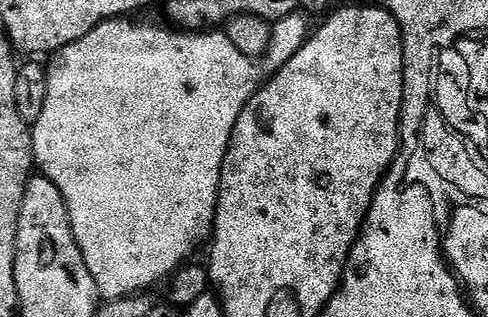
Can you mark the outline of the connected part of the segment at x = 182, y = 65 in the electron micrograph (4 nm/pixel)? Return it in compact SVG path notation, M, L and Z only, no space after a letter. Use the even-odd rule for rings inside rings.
M121 17L121 18L118 18L118 19L111 19L111 20L110 20L110 21L106 21L106 22L105 22L105 23L100 23L100 24L98 24L98 26L97 26L97 27L96 27L96 28L94 28L94 29L93 29L93 30L92 30L92 31L91 31L91 32L90 32L90 33L86 33L86 37L82 37L82 38L81 38L81 39L79 39L79 40L78 40L78 41L74 41L74 42L73 42L73 43L72 43L72 44L71 44L71 45L69 45L69 46L68 46L68 47L63 47L63 48L62 48L62 49L61 49L61 51L58 51L58 52L55 52L55 55L54 55L54 58L53 58L53 59L52 59L52 60L51 60L51 62L52 62L52 61L53 61L53 63L52 63L52 68L51 68L51 67L50 67L50 66L49 66L49 67L48 67L48 68L47 68L47 71L46 71L46 74L47 74L47 76L48 76L48 88L47 88L47 89L46 89L46 106L44 106L44 108L43 108L43 109L42 109L42 117L38 117L38 121L37 121L37 122L36 122L36 123L34 123L34 124L31 124L31 129L32 129L32 152L33 152L33 153L34 153L34 157L35 157L35 158L36 158L36 161L35 161L35 166L36 166L36 167L37 167L37 168L38 168L38 171L39 171L39 174L42 174L42 175L44 175L44 176L45 176L45 177L46 177L46 178L47 178L47 179L49 179L49 180L50 180L50 181L54 181L54 185L58 185L58 189L59 189L59 190L60 190L60 192L61 192L61 193L62 193L62 197L63 197L63 198L64 198L64 200L66 200L66 201L67 201L67 203L68 203L68 216L69 216L69 217L70 217L70 225L71 225L71 226L72 226L72 232L73 232L73 233L74 233L74 237L75 237L75 238L76 238L76 240L77 240L77 241L78 241L78 245L79 245L79 246L80 246L80 248L81 248L81 249L82 249L82 257L83 257L83 258L84 258L84 260L85 260L85 261L86 261L86 269L90 269L90 273L91 273L91 274L92 274L92 276L93 276L93 277L94 277L94 281L95 281L95 282L96 282L96 288L98 288L98 290L100 290L100 294L101 294L101 296L103 296L103 298L104 298L104 299L105 299L105 300L109 300L109 299L121 299L121 298L122 298L122 297L126 297L126 296L127 296L127 295L139 295L139 294L141 294L141 293L148 293L148 292L151 292L151 291L152 291L152 290L153 290L153 289L152 289L152 288L151 288L151 287L156 287L156 286L158 286L158 285L159 285L159 283L160 283L160 282L162 282L162 281L163 281L163 279L164 279L164 281L163 281L163 283L164 283L164 282L165 282L165 281L168 281L168 280L171 280L171 279L172 279L172 277L173 277L173 276L174 276L174 274L176 274L176 272L177 272L177 271L178 271L178 270L180 270L180 269L181 269L181 268L182 268L182 267L184 267L184 266L185 266L185 264L187 264L187 263L188 263L188 262L189 262L189 260L191 260L191 259L192 259L192 258L190 258L190 257L191 257L191 255L192 255L192 250L194 250L194 249L195 249L195 247L196 247L196 246L198 246L198 245L199 245L199 243L200 243L200 242L202 242L202 241L203 241L203 239L204 239L204 242L205 242L205 240L207 240L207 239L208 239L208 238L209 238L209 236L211 236L211 233L212 233L212 228L213 228L213 226L214 226L214 224L215 224L215 221L216 221L216 202L217 202L217 201L218 201L218 193L219 193L219 192L220 192L220 178L221 178L221 177L222 177L222 165L223 165L223 164L224 164L224 158L225 158L225 157L226 157L226 153L227 153L227 152L228 152L228 146L229 146L229 145L230 145L230 137L231 137L231 136L232 136L232 134L233 134L233 133L234 133L234 125L235 125L235 124L236 124L236 122L237 122L237 121L238 121L238 117L239 117L239 116L240 116L240 114L241 114L241 113L242 113L242 109L243 109L243 108L244 108L244 107L245 107L245 106L246 106L246 104L247 104L247 103L249 103L249 101L251 101L251 100L252 100L252 98L253 98L253 97L254 97L254 96L256 96L256 93L257 93L257 91L259 91L259 90L260 90L260 88L261 88L261 86L262 86L262 84L263 84L263 83L264 83L264 82L265 82L265 79L266 79L266 74L265 74L265 75L264 75L264 71L263 71L263 69L262 69L262 68L260 68L260 67L259 67L259 66L260 66L260 65L261 65L261 64L260 64L260 63L259 63L259 62L257 62L257 60L254 60L254 59L251 59L251 57L249 57L249 55L247 55L247 54L246 54L246 53L241 53L241 52L240 52L240 50L239 50L239 49L238 49L238 48L237 48L237 47L236 47L236 46L235 46L235 45L234 45L234 44L232 44L232 43L231 43L231 41L230 41L230 40L228 40L228 37L227 37L227 34L225 34L225 32L224 32L224 31L223 31L223 30L220 30L220 29L213 29L213 30L211 30L211 31L178 31L178 30L175 30L175 29L173 29L173 28L172 28L172 27L171 27L171 26L168 26L168 25L163 25L163 26L164 26L164 27L155 27L155 25L154 25L154 24L152 24L152 23L136 23L136 22L140 22L140 21L133 21L133 20L132 20L132 19L131 19L131 18L128 18L128 17Z

